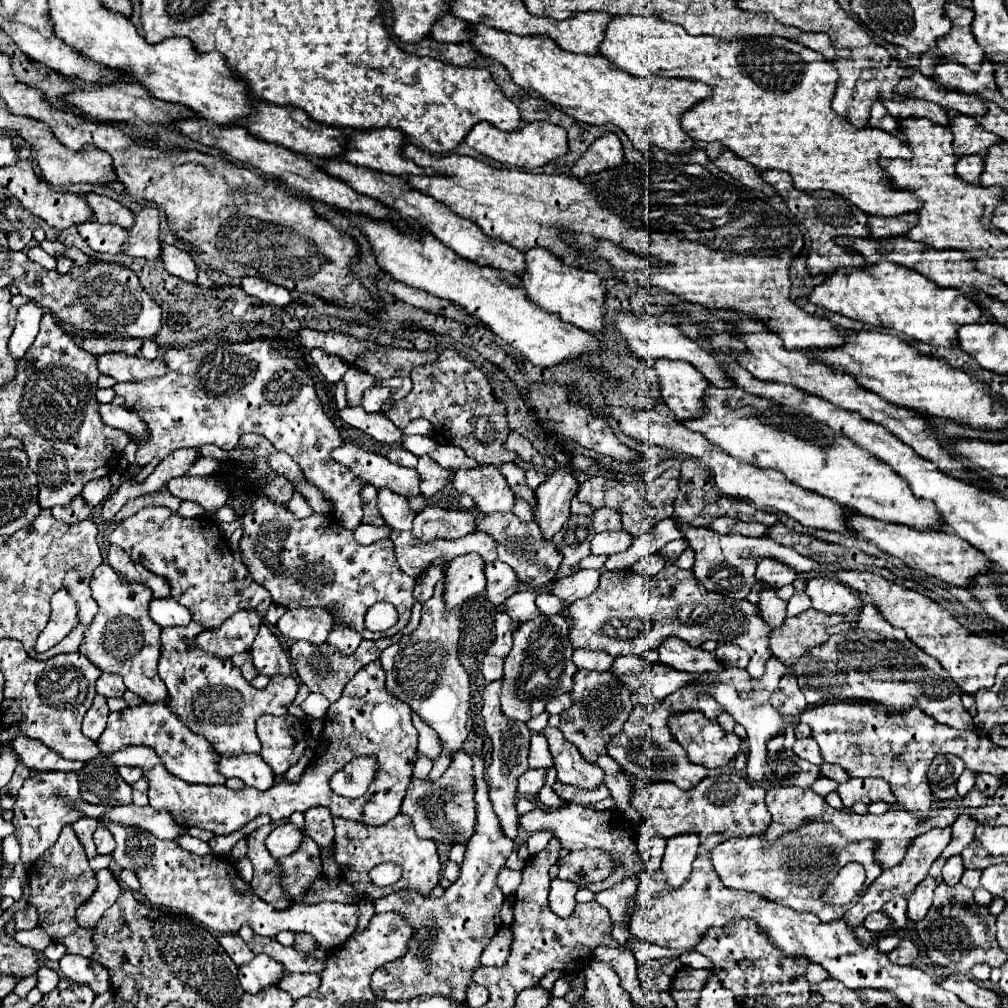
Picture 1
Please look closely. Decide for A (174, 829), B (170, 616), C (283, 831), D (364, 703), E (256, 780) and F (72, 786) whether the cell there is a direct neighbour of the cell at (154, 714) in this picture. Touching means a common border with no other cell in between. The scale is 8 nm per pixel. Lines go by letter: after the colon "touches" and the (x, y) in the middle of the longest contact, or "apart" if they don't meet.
A: apart
B: apart
C: apart
D: touches (164, 765)
E: touches (219, 770)
F: apart

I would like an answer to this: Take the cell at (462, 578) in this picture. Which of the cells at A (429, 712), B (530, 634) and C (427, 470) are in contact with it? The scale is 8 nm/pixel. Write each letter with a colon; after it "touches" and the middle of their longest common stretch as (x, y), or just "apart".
A: touches (445, 603)
B: apart
C: apart

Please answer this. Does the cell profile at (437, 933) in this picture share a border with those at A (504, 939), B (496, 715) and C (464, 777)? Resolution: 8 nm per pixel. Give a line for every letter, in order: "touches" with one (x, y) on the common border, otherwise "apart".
A: touches (488, 943)
B: touches (492, 808)
C: touches (474, 797)

